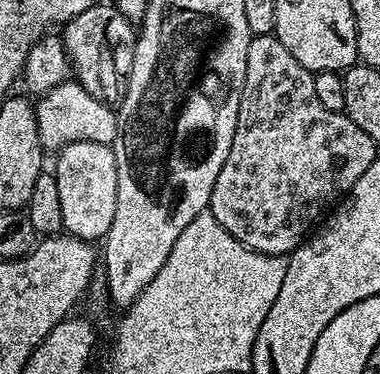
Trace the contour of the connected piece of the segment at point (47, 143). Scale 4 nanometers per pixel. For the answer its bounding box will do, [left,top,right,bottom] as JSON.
[34,79,119,151]

